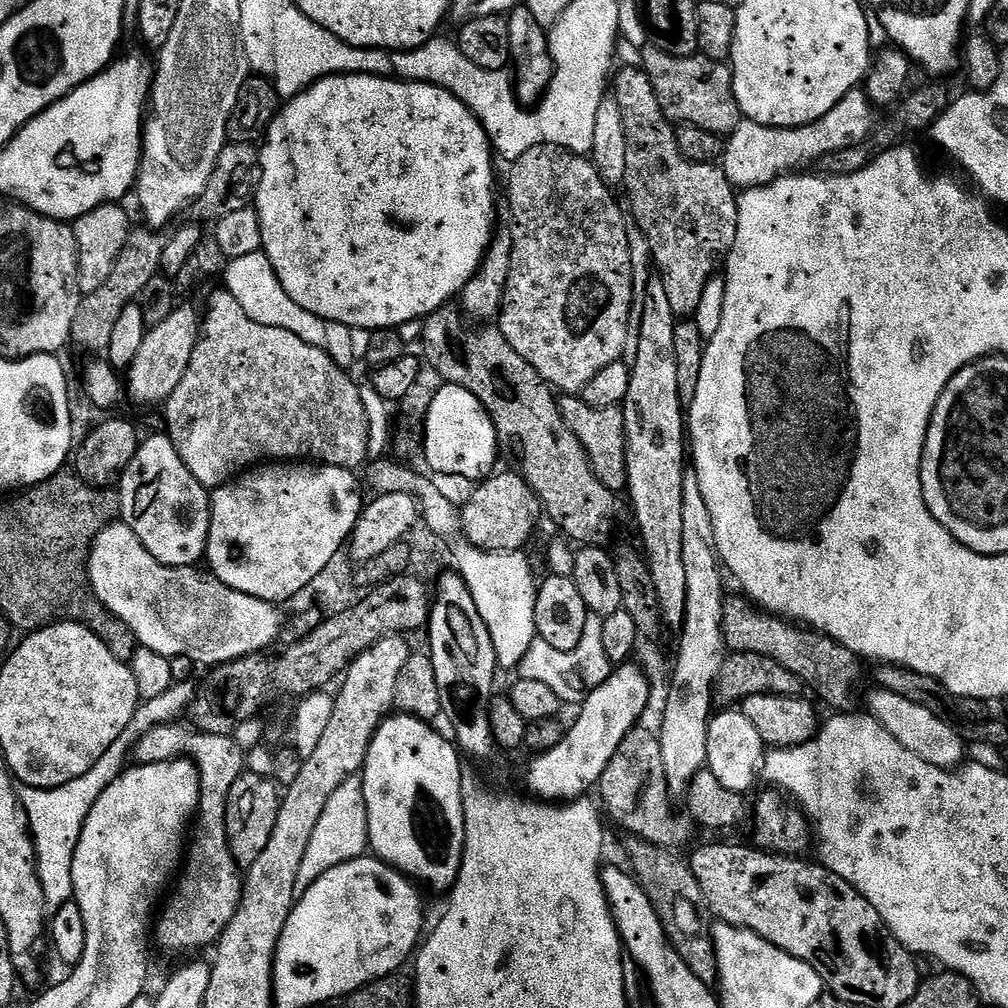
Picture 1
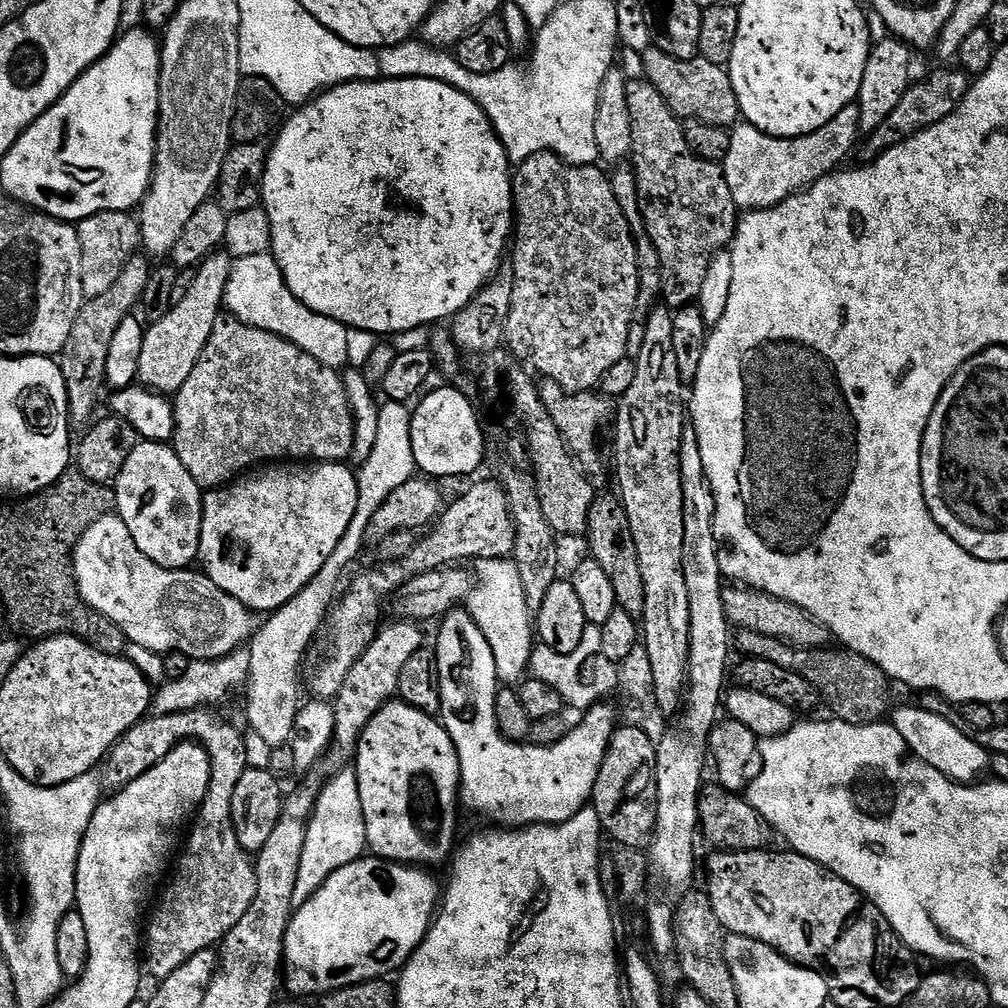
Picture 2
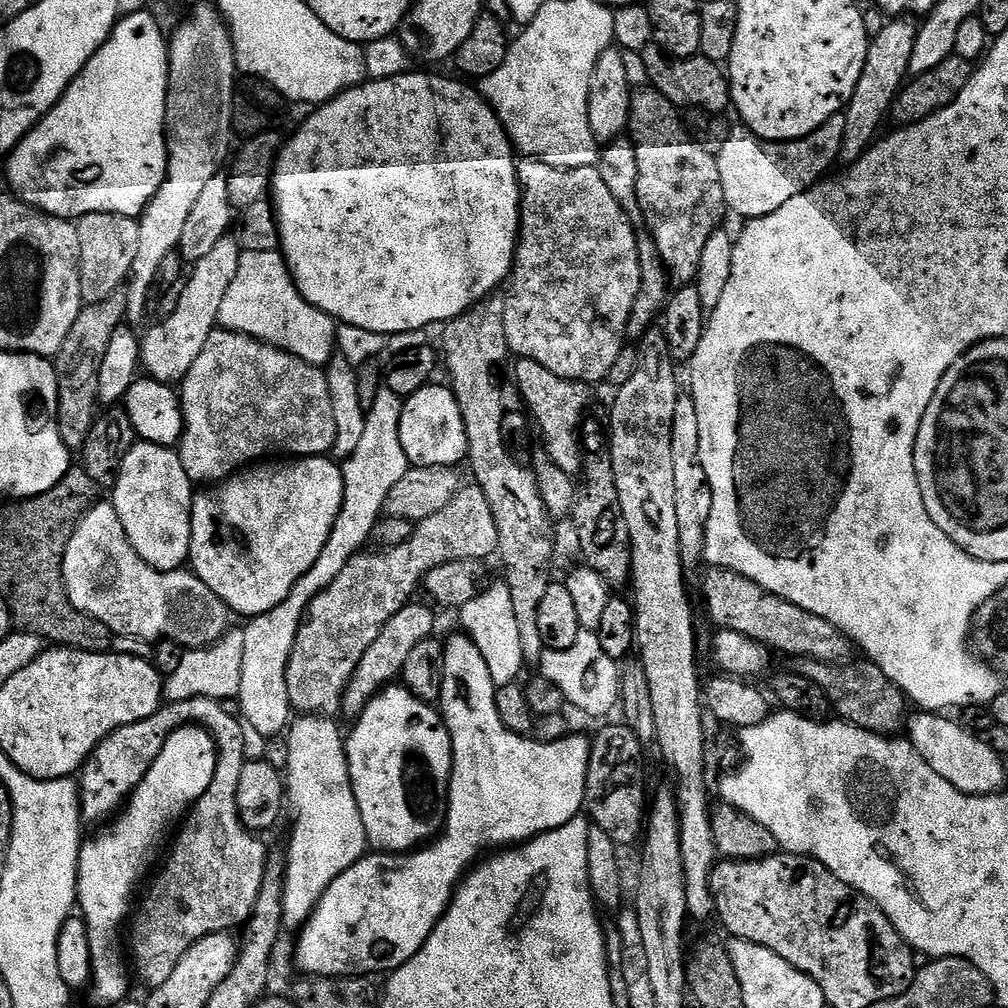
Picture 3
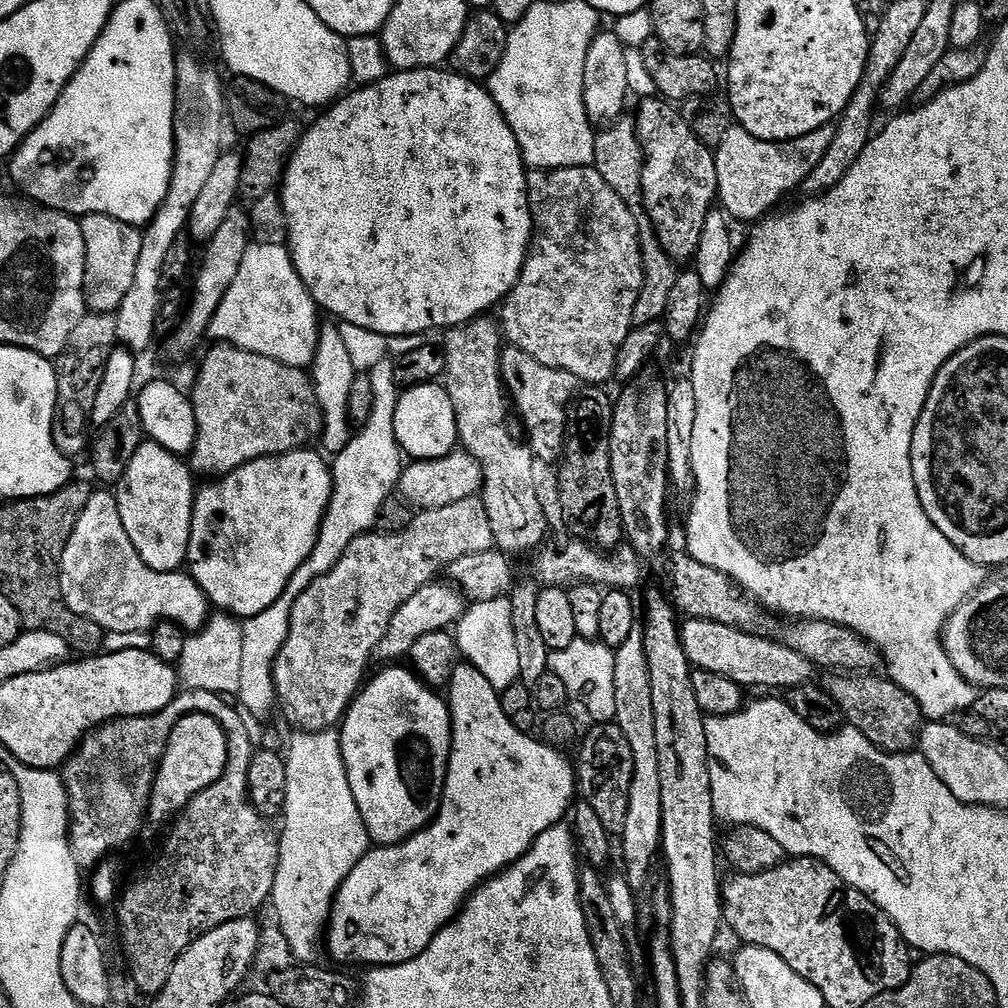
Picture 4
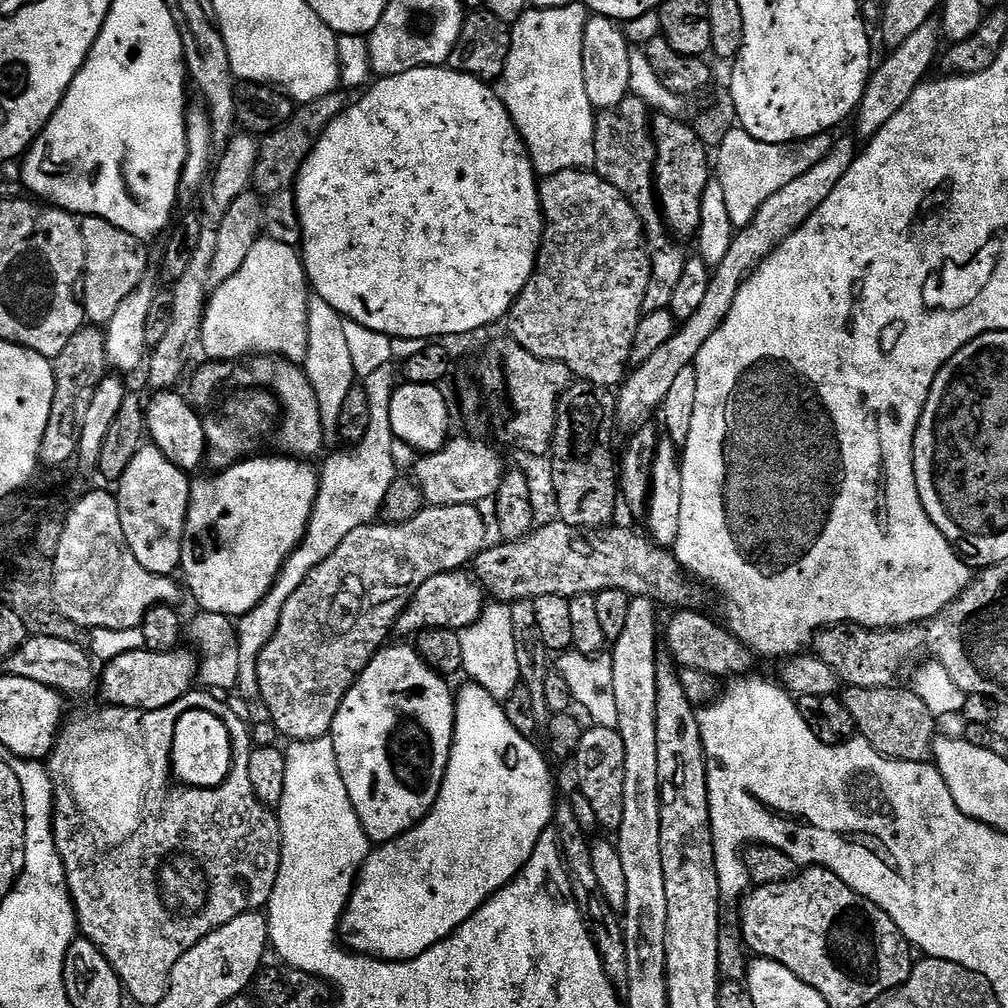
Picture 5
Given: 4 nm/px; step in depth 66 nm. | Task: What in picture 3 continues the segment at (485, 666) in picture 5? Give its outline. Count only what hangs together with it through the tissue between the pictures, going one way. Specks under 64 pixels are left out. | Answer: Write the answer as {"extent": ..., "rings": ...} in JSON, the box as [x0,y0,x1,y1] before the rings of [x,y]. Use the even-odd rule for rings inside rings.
{"extent":[458,583,525,686],"rings":[[[499,583],[492,588],[490,586],[483,589],[480,595],[474,598],[474,602],[470,602],[458,612],[461,622],[464,623],[463,631],[478,646],[482,658],[486,658],[490,678],[494,678],[498,686],[515,683],[525,667],[522,642],[519,641],[518,622],[514,619],[514,606],[509,588],[505,583]]]}

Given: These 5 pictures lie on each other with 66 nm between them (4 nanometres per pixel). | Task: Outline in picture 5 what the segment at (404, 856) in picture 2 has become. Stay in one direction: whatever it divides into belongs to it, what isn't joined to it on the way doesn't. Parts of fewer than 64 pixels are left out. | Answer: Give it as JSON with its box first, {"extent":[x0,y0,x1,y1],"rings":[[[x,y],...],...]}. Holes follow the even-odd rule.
{"extent":[330,643,456,845],"rings":[[[389,643],[381,648],[352,683],[342,706],[338,706],[338,714],[334,714],[330,733],[346,794],[350,794],[369,841],[377,845],[410,831],[435,806],[450,762],[456,725],[454,688],[448,685],[451,683],[435,672],[411,643],[396,643],[400,644]]]}

